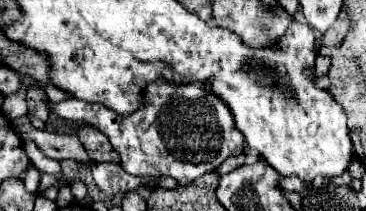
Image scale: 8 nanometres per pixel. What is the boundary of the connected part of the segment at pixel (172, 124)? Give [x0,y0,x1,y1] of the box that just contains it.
[56,78,244,190]

